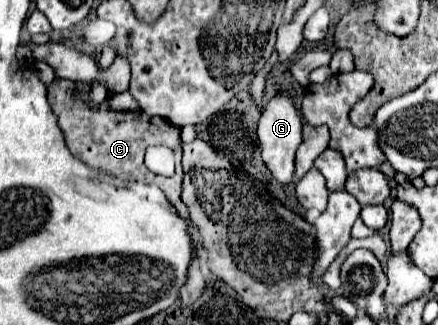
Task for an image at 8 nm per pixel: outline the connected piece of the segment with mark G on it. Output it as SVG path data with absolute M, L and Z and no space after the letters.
M278 92L262 110L262 118L258 122L258 140L262 146L262 160L272 172L272 176L280 184L288 184L294 180L294 156L298 146L302 144L302 116L296 108L294 98L288 92Z

